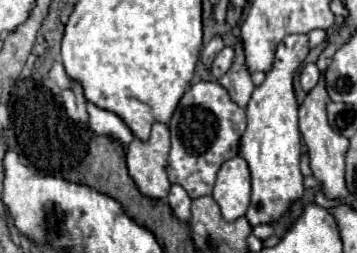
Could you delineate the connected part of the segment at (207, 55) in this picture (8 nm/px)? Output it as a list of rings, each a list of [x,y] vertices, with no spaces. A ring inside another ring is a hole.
[[[214,37],[214,39],[212,39],[212,41],[202,49],[200,59],[202,59],[202,63],[204,63],[206,69],[210,69],[210,65],[212,65],[212,61],[214,61],[216,53],[218,53],[222,47],[224,47],[224,41],[222,41],[220,37]]]

